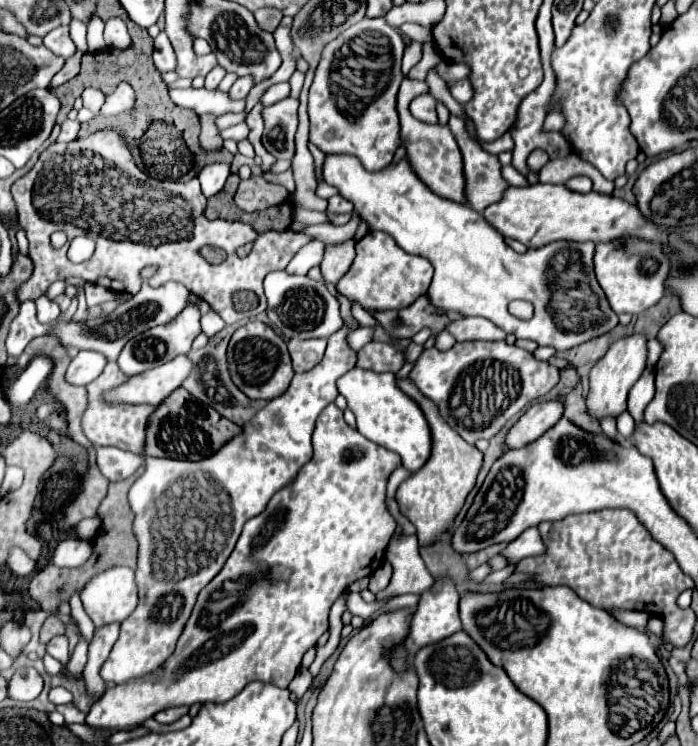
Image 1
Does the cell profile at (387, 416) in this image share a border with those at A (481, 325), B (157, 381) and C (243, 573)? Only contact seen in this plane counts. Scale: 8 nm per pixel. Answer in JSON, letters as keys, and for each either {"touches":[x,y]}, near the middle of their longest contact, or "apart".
{"A":"apart","B":"apart","C":{"touches":[381,445]}}

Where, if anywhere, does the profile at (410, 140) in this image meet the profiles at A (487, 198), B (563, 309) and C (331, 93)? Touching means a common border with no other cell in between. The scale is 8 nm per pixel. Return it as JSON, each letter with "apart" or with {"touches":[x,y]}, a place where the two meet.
{"A":{"touches":[462,160]},"B":{"touches":[429,186]},"C":{"touches":[397,110]}}

